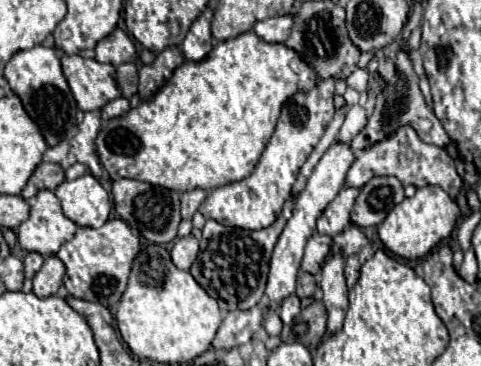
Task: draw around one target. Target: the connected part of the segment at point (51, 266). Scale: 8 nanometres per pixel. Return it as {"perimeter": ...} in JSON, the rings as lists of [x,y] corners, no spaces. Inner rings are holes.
{"perimeter":[[[48,256],[32,280],[34,282],[34,294],[40,298],[56,294],[62,286],[64,272],[66,272],[66,268],[64,268],[62,260],[58,256]]]}

